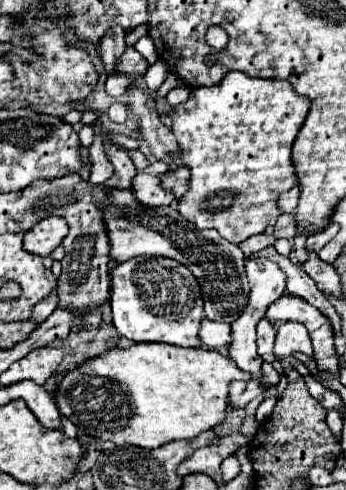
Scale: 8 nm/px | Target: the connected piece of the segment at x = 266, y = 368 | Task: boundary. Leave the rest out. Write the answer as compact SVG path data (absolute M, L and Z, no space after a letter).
M263 362L262 364L263 377L261 382L265 387L270 388L273 385L277 385L280 380L280 375L274 369L271 363Z

